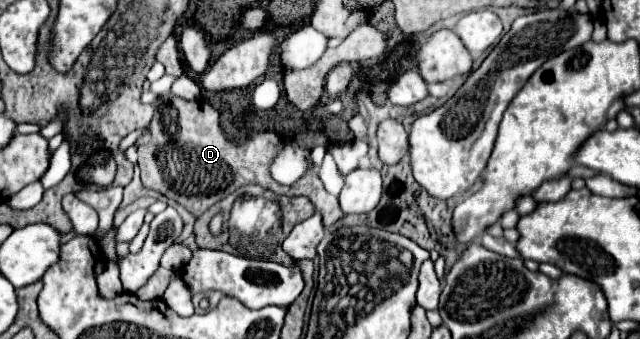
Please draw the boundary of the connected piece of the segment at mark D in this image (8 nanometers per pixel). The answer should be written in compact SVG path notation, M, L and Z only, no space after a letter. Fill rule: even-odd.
M162 95L156 107L158 115L154 115L150 123L150 133L138 139L138 165L142 169L142 183L144 187L154 189L168 199L178 201L194 217L200 217L210 205L250 183L272 189L278 195L306 195L322 215L326 227L344 217L338 197L324 191L316 169L290 187L272 179L270 163L284 147L283 139L276 133L256 133L242 143L230 143L218 127L218 111L208 101L202 105L202 101L186 101L180 97Z

